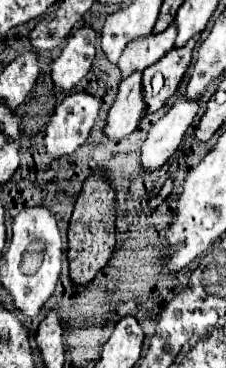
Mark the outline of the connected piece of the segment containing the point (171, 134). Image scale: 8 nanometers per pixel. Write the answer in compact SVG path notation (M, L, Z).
M180 95L170 107L170 111L156 125L152 125L142 145L144 169L158 169L178 149L182 137L186 135L198 113L198 101L200 99L188 99L186 95Z

